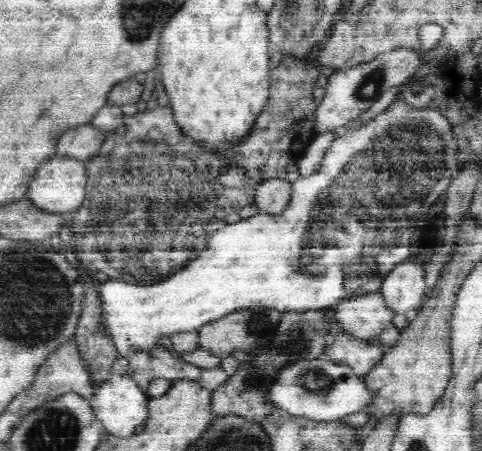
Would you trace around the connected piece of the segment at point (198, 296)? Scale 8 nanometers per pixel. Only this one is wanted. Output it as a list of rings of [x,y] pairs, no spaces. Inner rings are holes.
[[[398,101],[388,111],[378,115],[372,123],[360,127],[358,131],[346,133],[344,137],[338,137],[334,143],[330,143],[331,147],[326,152],[322,166],[317,173],[311,177],[299,178],[291,183],[291,198],[284,212],[278,213],[278,215],[277,213],[260,212],[256,217],[242,219],[234,225],[224,225],[220,231],[216,231],[216,235],[212,235],[212,239],[208,241],[208,247],[202,251],[202,255],[196,261],[190,261],[184,271],[178,271],[176,275],[168,277],[166,281],[163,280],[148,286],[131,285],[124,281],[118,281],[118,279],[110,279],[102,285],[99,283],[97,289],[99,289],[104,307],[104,321],[102,322],[106,326],[106,332],[111,336],[117,352],[121,357],[129,358],[135,352],[154,349],[158,346],[160,339],[171,338],[176,333],[198,330],[203,325],[216,321],[230,312],[236,311],[236,309],[248,308],[258,304],[281,313],[286,311],[302,312],[308,308],[318,307],[330,309],[330,305],[337,305],[343,299],[366,295],[370,292],[379,292],[384,278],[398,263],[402,263],[410,255],[412,227],[416,227],[416,219],[412,219],[412,211],[420,211],[420,207],[434,207],[436,195],[440,195],[440,191],[446,191],[448,183],[452,183],[452,175],[457,175],[456,171],[460,171],[460,167],[462,167],[460,155],[464,155],[464,153],[460,153],[459,148],[456,147],[454,137],[452,123],[450,123],[446,114],[442,114],[442,110],[432,108],[432,106],[428,106],[428,109],[412,109],[412,107],[408,107],[408,104]],[[316,201],[352,201],[354,207],[350,207],[350,203],[316,203]]]

